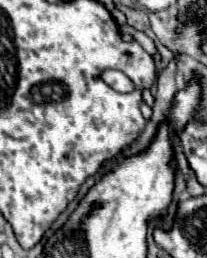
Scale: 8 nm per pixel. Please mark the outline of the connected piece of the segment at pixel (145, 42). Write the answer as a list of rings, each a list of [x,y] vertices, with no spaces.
[[[127,24],[120,26],[121,33],[130,33],[134,40],[137,40],[147,53],[149,53],[154,59],[161,59],[157,48],[153,42],[145,33],[135,30]]]

